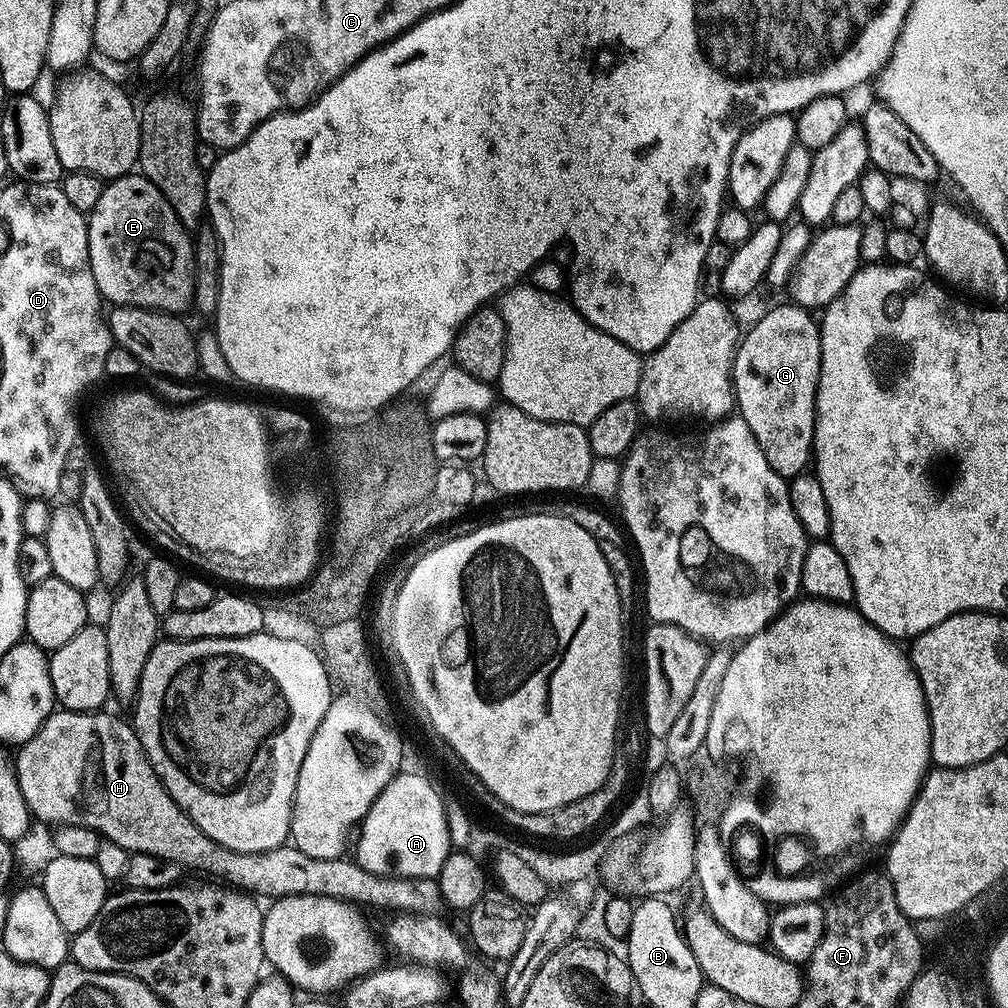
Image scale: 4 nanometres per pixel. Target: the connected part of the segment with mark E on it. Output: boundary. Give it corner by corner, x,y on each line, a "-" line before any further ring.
129,174
127,176
118,176
114,180
107,181
104,184
102,194
98,198
98,206
87,217
88,222
88,257
90,258
90,266
94,274
94,282
96,289
105,301
113,300
111,303
116,306
131,306
133,308
147,308
149,310
159,310
169,314
183,313
183,308
193,303
193,249
194,244
184,227
184,224
176,217
172,209
171,202
165,198
158,186
154,186
154,182
147,180
142,174

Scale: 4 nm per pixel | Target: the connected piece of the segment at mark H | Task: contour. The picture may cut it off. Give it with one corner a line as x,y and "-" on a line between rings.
104,710
53,711
38,730
38,734
19,745
14,756
16,773
29,813
37,821
45,820
51,826
77,824
83,828
92,828
104,840
113,840
129,854
145,852
178,866
184,867
185,864
188,868
197,868
201,874
208,874
212,869
212,852
208,852
208,844
215,844
214,838
207,836
166,791
158,774
152,769
140,739
136,737
135,727
127,719
119,720
118,717
107,716
106,713

